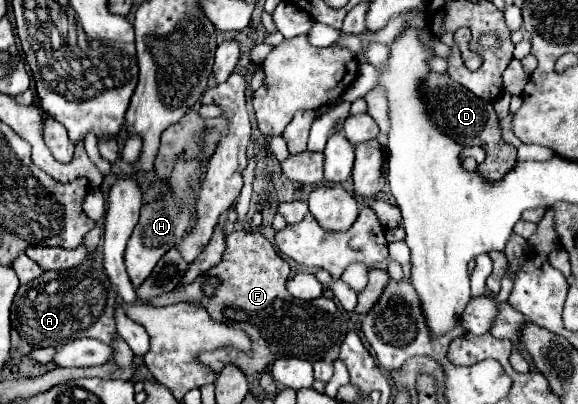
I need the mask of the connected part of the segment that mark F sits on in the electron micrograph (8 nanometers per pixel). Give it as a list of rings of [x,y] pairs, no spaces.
[[[234,230],[234,232],[226,234],[226,252],[224,252],[220,264],[216,264],[208,272],[200,274],[194,280],[194,284],[180,286],[178,290],[168,292],[168,296],[148,300],[148,304],[168,306],[168,304],[176,304],[176,302],[198,302],[208,310],[208,314],[214,320],[232,324],[234,328],[240,328],[240,330],[248,332],[248,336],[252,340],[252,354],[248,356],[248,354],[236,352],[234,348],[204,352],[204,356],[200,356],[200,362],[208,364],[212,368],[224,368],[226,364],[236,364],[244,374],[254,374],[254,372],[264,372],[266,366],[272,364],[276,358],[296,356],[296,358],[304,358],[308,362],[316,362],[316,360],[322,360],[322,358],[336,360],[338,352],[340,352],[340,344],[344,342],[346,332],[348,332],[346,318],[344,318],[342,310],[334,304],[334,300],[324,298],[324,296],[316,298],[316,300],[308,300],[308,302],[296,300],[294,296],[290,296],[290,292],[286,290],[288,272],[290,272],[288,262],[278,256],[278,252],[272,248],[272,244],[262,234]]]

